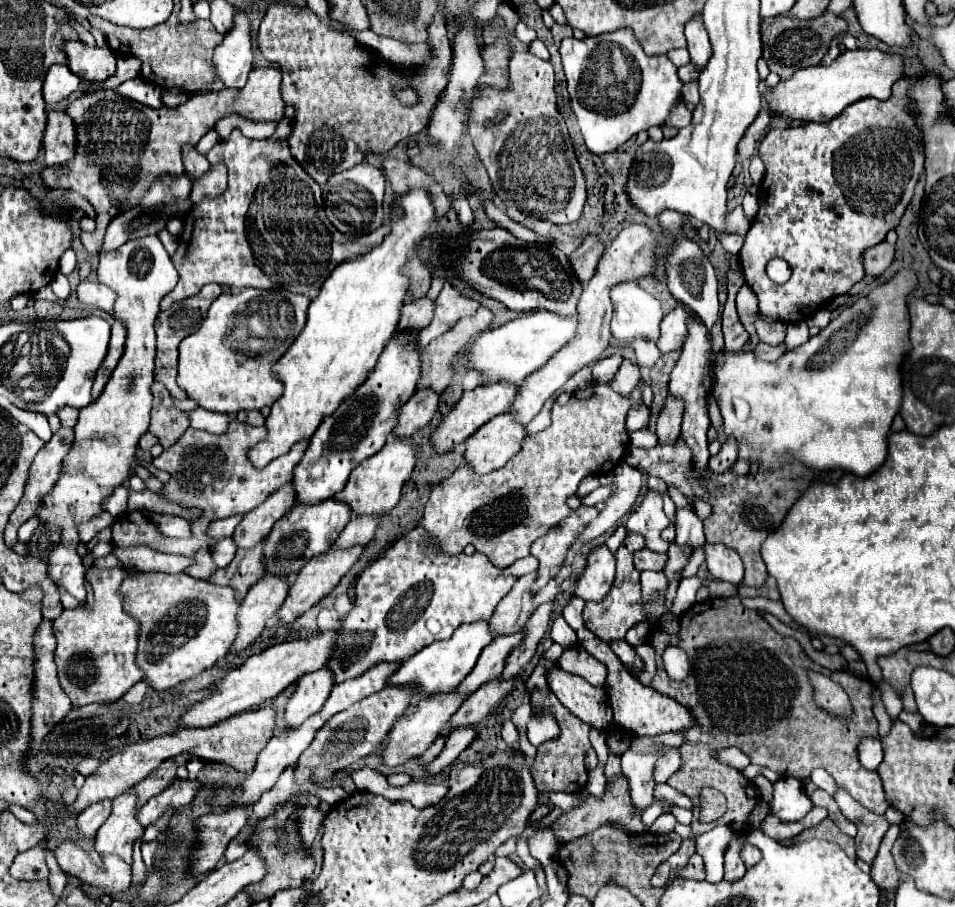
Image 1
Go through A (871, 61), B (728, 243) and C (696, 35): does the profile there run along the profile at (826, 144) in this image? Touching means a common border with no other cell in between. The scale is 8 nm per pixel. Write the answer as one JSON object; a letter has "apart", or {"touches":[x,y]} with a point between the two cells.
{"A":{"touches":[856,101]},"B":{"touches":[741,246]},"C":"apart"}

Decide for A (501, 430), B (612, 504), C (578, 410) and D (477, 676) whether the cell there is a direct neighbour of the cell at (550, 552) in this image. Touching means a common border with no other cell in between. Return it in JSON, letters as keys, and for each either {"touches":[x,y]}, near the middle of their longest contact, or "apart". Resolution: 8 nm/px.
{"A":"apart","B":{"touches":[586,525]},"C":{"touches":[547,531]},"D":"apart"}

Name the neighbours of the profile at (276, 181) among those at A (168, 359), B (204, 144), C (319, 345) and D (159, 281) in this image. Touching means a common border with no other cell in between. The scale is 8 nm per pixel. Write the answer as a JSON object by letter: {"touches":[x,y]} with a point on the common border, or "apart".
{"A":{"touches":[195,294]},"B":{"touches":[211,148]},"C":{"touches":[353,258]},"D":{"touches":[175,284]}}

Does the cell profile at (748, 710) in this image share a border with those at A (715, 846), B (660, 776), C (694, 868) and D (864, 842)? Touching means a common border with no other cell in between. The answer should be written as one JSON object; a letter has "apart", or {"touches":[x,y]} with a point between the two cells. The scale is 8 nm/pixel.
{"A":{"touches":[708,831]},"B":{"touches":[678,767]},"C":{"touches":[687,861]},"D":{"touches":[859,802]}}

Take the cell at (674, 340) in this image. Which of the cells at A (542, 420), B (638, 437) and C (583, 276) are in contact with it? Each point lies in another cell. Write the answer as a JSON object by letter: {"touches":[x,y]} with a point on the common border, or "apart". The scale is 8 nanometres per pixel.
{"A":"apart","B":"apart","C":"apart"}

